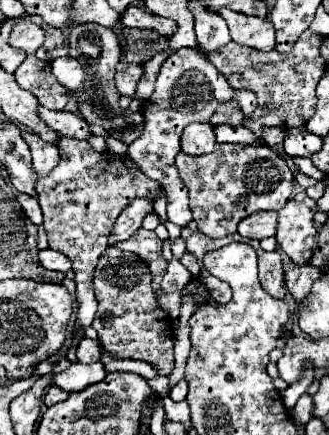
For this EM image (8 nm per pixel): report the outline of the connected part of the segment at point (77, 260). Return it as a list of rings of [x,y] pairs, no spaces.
[[[57,133],[57,147],[61,161],[43,179],[37,181],[37,195],[45,215],[43,227],[47,231],[49,249],[67,255],[73,263],[73,281],[77,283],[77,323],[81,329],[93,323],[97,313],[97,299],[93,293],[93,271],[99,257],[107,249],[109,231],[127,205],[137,197],[157,199],[161,185],[149,179],[129,155],[113,155],[109,151],[97,153],[89,141],[65,137]]]

